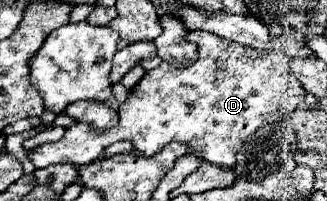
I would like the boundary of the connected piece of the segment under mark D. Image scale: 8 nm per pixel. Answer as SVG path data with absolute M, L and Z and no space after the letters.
M189 31L187 39L199 47L195 65L173 67L161 63L157 69L147 71L119 107L119 125L107 131L95 131L87 123L73 123L65 129L63 139L35 147L29 153L35 169L57 163L71 163L75 167L93 163L101 157L105 147L123 139L133 141L135 149L145 157L151 157L165 145L177 141L187 145L189 153L205 161L233 169L235 155L257 127L269 127L283 117L289 117L287 125L293 127L291 117L295 107L307 103L305 89L291 73L289 59L281 51L253 51L251 47L205 31Z

